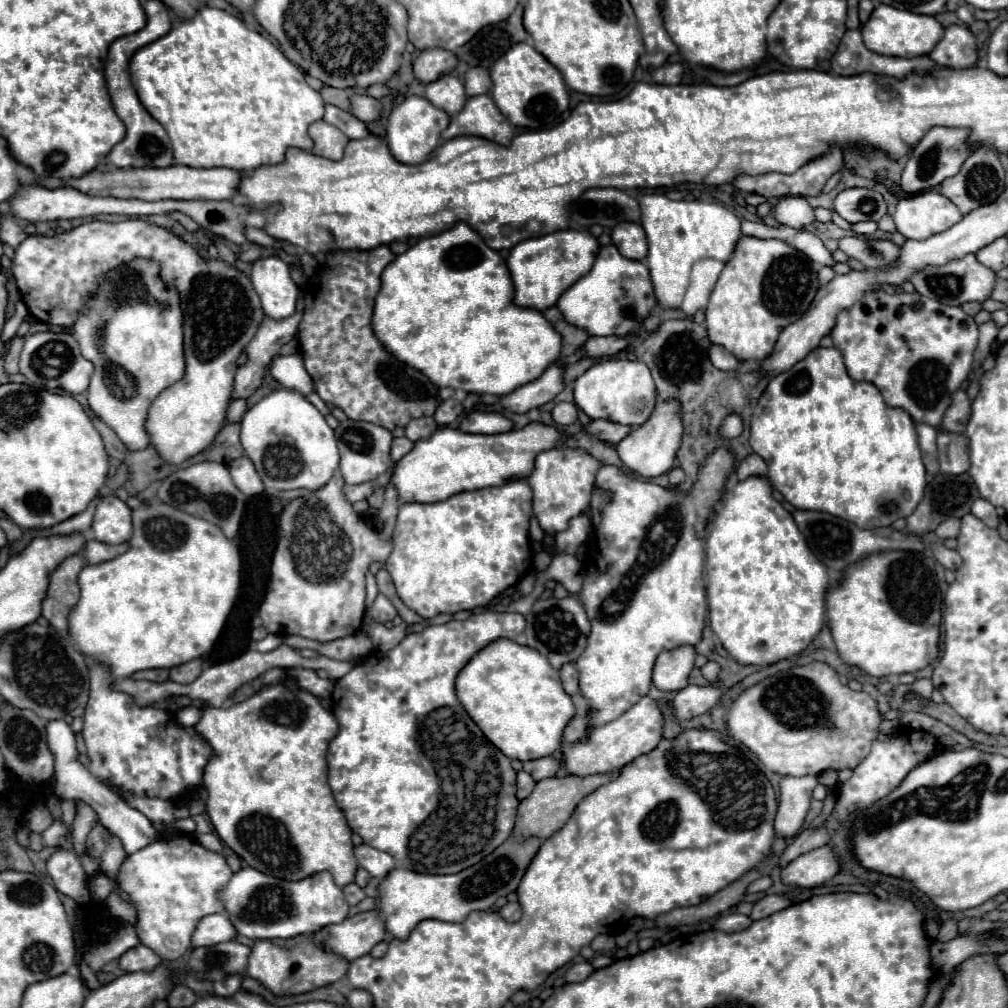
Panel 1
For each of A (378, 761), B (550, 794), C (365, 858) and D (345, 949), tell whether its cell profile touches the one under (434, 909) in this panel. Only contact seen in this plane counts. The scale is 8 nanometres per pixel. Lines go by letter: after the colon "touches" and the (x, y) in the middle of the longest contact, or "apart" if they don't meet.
A: touches (459, 871)
B: touches (527, 837)
C: touches (388, 873)
D: touches (382, 921)

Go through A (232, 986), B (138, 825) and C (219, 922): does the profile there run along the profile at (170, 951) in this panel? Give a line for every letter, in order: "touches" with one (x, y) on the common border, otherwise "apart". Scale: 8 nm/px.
A: apart
B: touches (145, 845)
C: touches (198, 922)

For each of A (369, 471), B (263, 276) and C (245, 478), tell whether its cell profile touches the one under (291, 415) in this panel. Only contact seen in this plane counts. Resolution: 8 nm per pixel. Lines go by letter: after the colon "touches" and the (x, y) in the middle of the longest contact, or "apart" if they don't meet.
A: touches (337, 449)
B: apart
C: touches (256, 471)

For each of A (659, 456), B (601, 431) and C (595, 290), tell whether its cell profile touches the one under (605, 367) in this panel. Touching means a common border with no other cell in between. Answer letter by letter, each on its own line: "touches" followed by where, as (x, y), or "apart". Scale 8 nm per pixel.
A: touches (649, 417)
B: touches (613, 421)
C: apart

